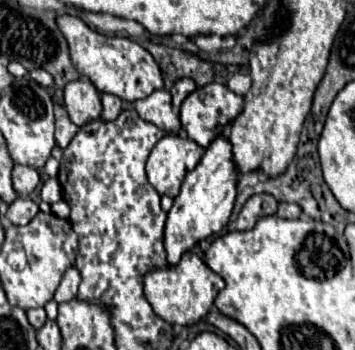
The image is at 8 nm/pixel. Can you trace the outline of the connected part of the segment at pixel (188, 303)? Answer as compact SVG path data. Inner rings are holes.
M186 251L178 265L152 269L144 275L144 295L156 315L160 315L170 325L194 325L198 319L206 317L218 291L224 289L224 281L216 275L196 253Z

